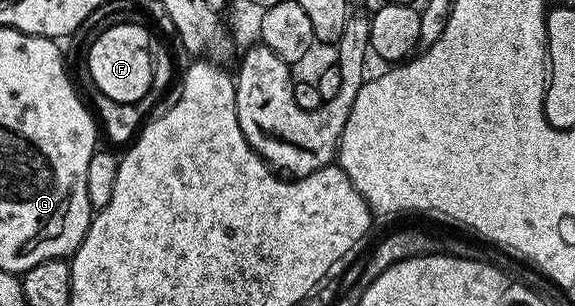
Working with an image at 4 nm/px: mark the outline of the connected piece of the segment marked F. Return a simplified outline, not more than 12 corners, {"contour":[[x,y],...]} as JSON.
{"contour":[[144,24],[107,27],[91,43],[87,77],[135,103],[153,82]]}

